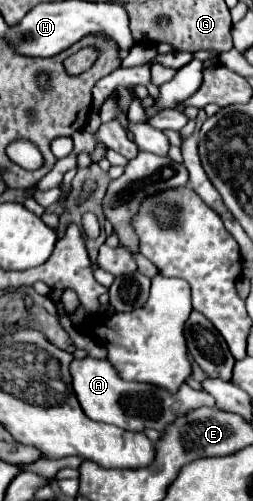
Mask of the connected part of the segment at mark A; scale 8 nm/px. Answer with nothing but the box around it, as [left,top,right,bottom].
[69,356,215,432]

